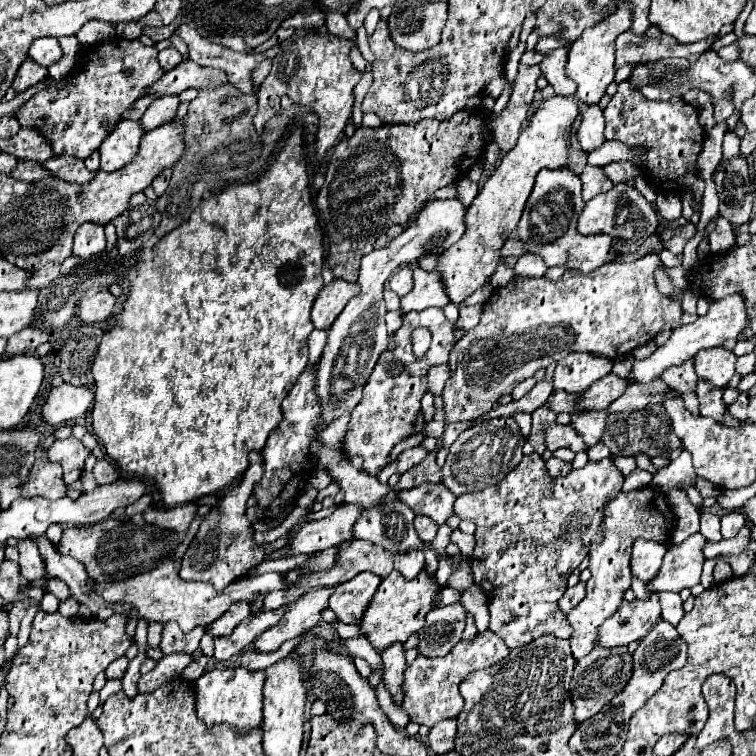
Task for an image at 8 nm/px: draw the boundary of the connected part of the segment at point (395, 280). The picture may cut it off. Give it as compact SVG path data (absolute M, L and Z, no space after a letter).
M410 267L398 269L398 271L390 277L388 285L390 285L390 289L392 289L396 295L400 295L400 297L406 295L406 293L412 289L412 269L410 269Z

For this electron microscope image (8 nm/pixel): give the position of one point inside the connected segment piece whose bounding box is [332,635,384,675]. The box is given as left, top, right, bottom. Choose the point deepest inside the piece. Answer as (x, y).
(360, 646)

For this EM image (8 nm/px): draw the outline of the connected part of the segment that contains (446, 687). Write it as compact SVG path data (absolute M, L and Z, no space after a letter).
M486 629L484 633L478 633L474 637L474 641L460 641L458 645L454 645L452 653L448 653L446 657L422 657L418 655L412 665L406 667L404 673L404 681L402 681L402 693L404 693L404 701L402 701L402 709L408 713L410 721L418 723L418 725L436 725L440 719L446 717L456 717L462 711L462 695L458 691L458 683L472 671L490 667L494 663L498 663L500 659L504 659L510 653L510 649L506 647L506 643L494 635L490 629Z

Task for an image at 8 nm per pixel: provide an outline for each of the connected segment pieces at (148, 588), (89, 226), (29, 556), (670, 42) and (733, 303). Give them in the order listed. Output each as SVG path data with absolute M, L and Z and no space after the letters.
M166 557L158 563L156 569L142 573L138 577L128 577L124 581L112 581L112 583L102 583L98 585L98 593L110 601L110 603L130 603L132 607L138 609L138 615L150 623L168 623L176 621L184 633L192 631L194 627L208 627L212 621L216 621L226 609L228 603L246 599L254 601L258 593L270 593L278 589L286 589L290 585L284 583L282 573L264 573L248 579L238 579L230 583L222 591L214 591L210 583L194 583L194 581L184 581L178 575L180 569L180 559Z
M88 221L78 227L78 231L74 233L74 249L72 249L74 255L92 257L104 249L106 249L106 241L104 241L102 225L94 225L92 221Z
M28 537L28 539L20 539L18 541L18 551L20 551L20 565L22 565L22 575L28 581L40 581L44 579L44 583L48 583L46 579L46 563L42 561L42 555L38 553L38 543Z
M626 31L616 37L614 67L620 69L622 65L656 61L662 57L686 57L690 61L696 61L704 51L710 49L712 41L714 41L714 37L708 37L706 41L682 45L682 43L674 41L674 37L670 37L670 35L662 35L662 37L654 39L654 37L636 35L632 31Z
M740 293L724 297L722 301L712 301L706 315L698 317L690 325L676 327L672 331L670 339L662 347L658 347L648 359L636 361L634 367L632 367L632 371L630 371L630 375L628 375L628 379L640 381L640 383L648 383L654 377L660 377L666 367L670 367L670 365L682 365L686 359L692 359L700 349L720 347L726 339L740 337L744 333L744 329L748 327L748 323L750 323L750 317L748 317L748 309L746 309L746 299Z

